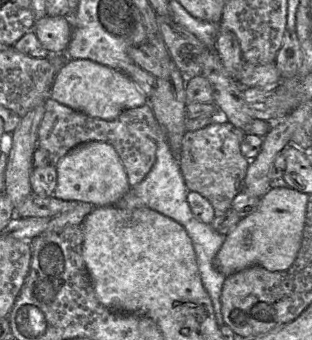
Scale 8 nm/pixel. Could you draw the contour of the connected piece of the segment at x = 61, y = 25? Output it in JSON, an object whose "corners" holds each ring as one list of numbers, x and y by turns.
{"corners":[[45,16,35,21,33,32,51,56,66,54,71,39,71,24,67,17]]}

